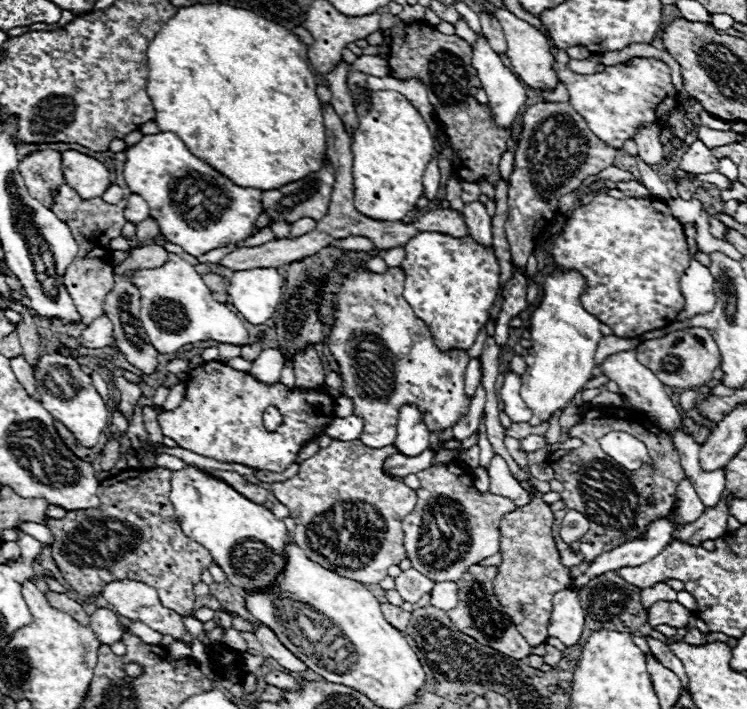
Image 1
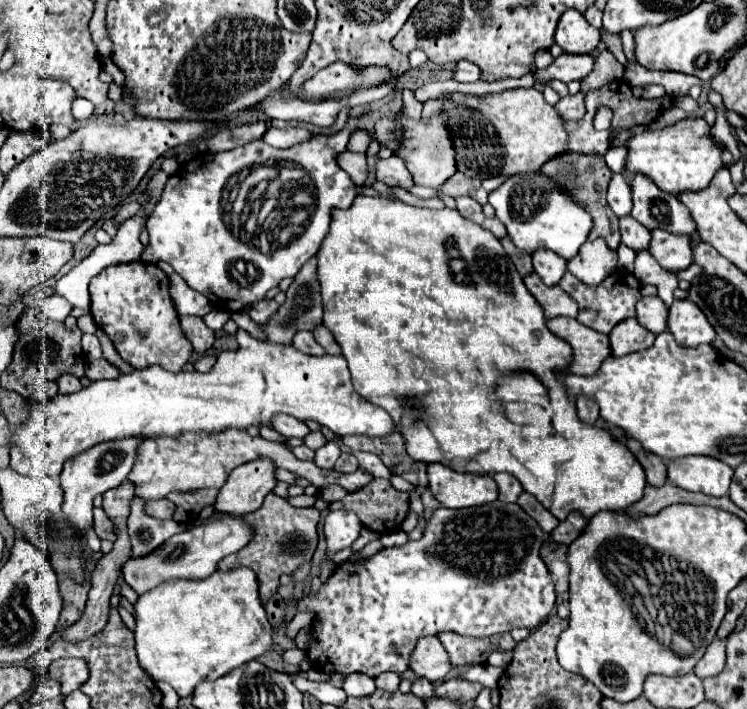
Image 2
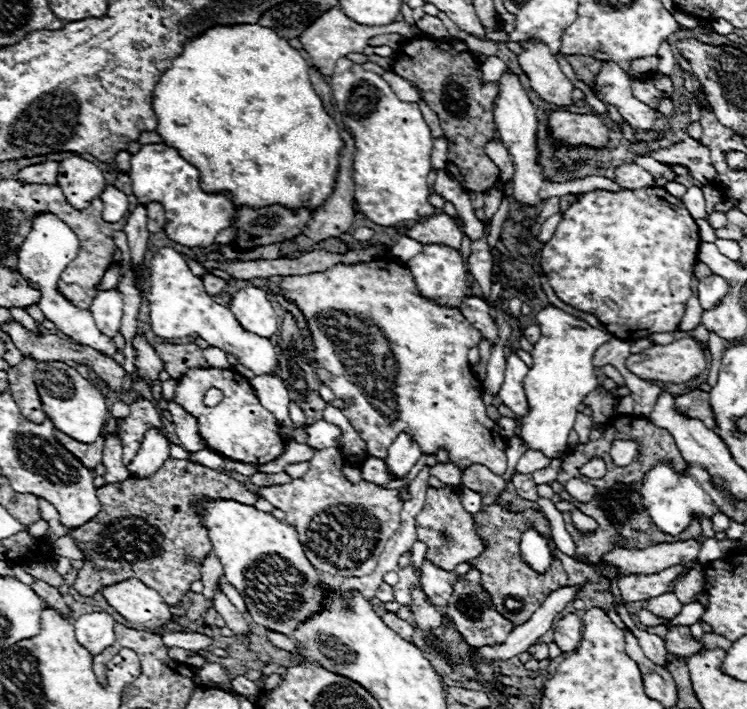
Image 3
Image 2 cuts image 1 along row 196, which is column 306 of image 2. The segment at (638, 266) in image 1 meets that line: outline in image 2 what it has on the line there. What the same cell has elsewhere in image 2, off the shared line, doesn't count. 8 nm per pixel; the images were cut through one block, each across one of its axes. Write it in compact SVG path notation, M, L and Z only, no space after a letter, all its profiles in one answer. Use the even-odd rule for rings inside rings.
M496 500L492 504L484 504L484 506L472 506L472 508L462 508L462 510L448 510L444 506L440 506L438 510L434 510L432 518L426 522L424 534L420 540L416 542L406 542L402 546L394 546L394 548L384 548L378 554L364 558L364 560L346 560L342 564L336 566L336 570L332 572L332 576L320 586L318 592L304 592L300 594L300 598L296 600L298 610L300 612L310 612L314 618L314 624L310 626L310 644L306 648L306 656L310 650L310 664L316 670L322 670L324 674L366 674L370 678L376 678L382 672L396 672L402 674L410 668L410 656L416 648L416 642L422 636L436 636L440 632L456 632L462 636L474 636L474 638L488 638L494 634L502 634L502 632L510 632L514 628L528 628L534 630L538 628L554 610L556 606L556 592L554 592L554 584L550 578L550 572L546 568L546 564L540 558L540 546L544 544L544 532L542 528L536 524L536 520L532 520L518 504L508 504L504 506L504 502Z

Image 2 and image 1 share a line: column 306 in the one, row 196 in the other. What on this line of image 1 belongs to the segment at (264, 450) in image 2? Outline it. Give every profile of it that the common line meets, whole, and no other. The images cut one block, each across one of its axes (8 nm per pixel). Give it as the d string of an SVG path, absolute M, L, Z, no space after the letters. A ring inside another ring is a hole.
M462 182L462 200L464 202L476 202L480 198L480 188L478 184L472 184L472 182Z

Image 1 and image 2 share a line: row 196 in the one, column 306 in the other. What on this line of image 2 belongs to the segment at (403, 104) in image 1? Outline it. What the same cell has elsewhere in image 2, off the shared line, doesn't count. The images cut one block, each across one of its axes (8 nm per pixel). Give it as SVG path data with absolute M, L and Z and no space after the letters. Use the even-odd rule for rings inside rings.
M238 330L236 340L240 342L240 348L236 352L232 350L222 352L214 368L206 374L184 372L184 370L174 374L160 366L152 366L144 370L134 370L132 374L120 374L116 380L92 382L88 388L82 388L72 396L58 394L48 404L32 404L28 400L30 416L24 424L20 424L18 430L14 430L10 442L16 444L28 456L30 454L34 456L40 454L40 458L44 456L46 474L60 476L66 458L72 458L100 442L118 440L124 436L148 436L148 438L180 436L182 432L192 432L192 430L204 430L204 432L218 432L224 428L246 430L252 424L268 426L268 420L278 412L290 414L298 420L314 420L322 426L328 426L338 436L346 436L346 434L386 436L396 430L388 412L384 412L378 406L374 408L366 400L360 400L362 404L358 402L358 394L350 384L350 372L344 356L328 356L328 354L320 358L308 356L292 346L260 342L244 330Z

